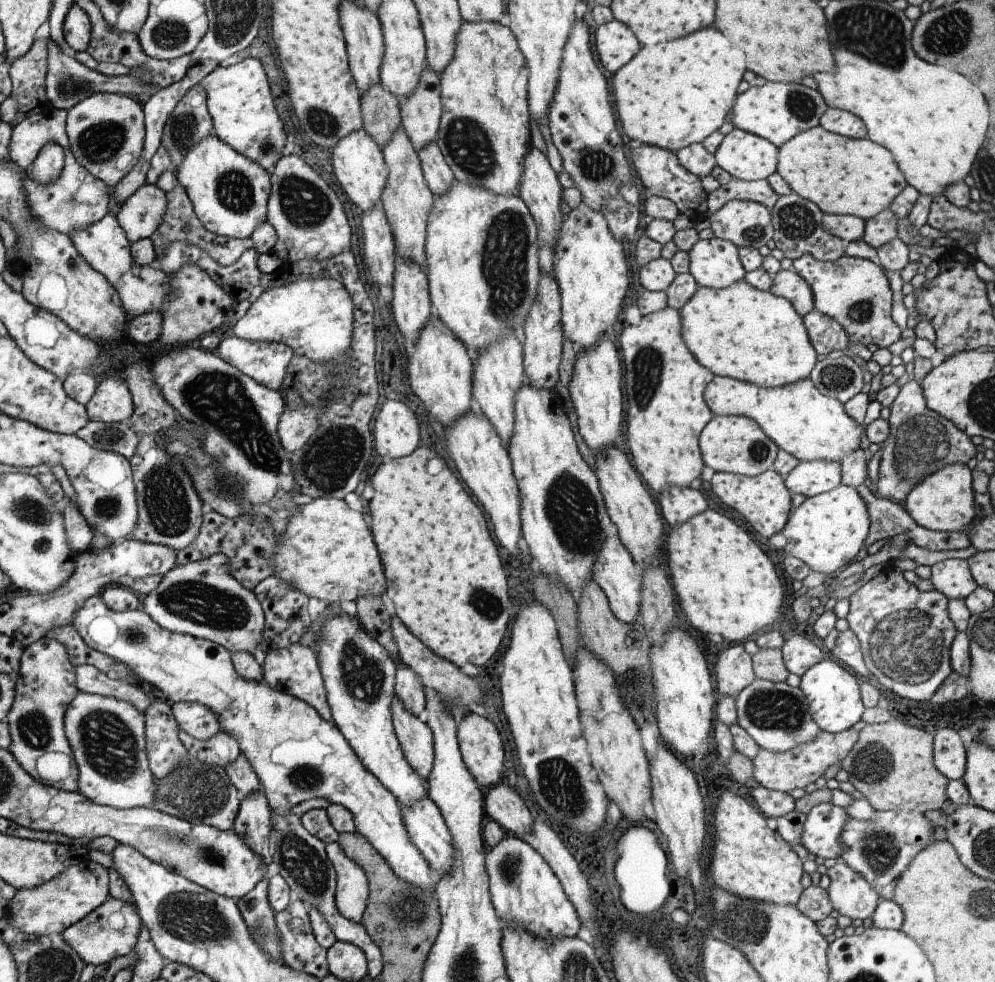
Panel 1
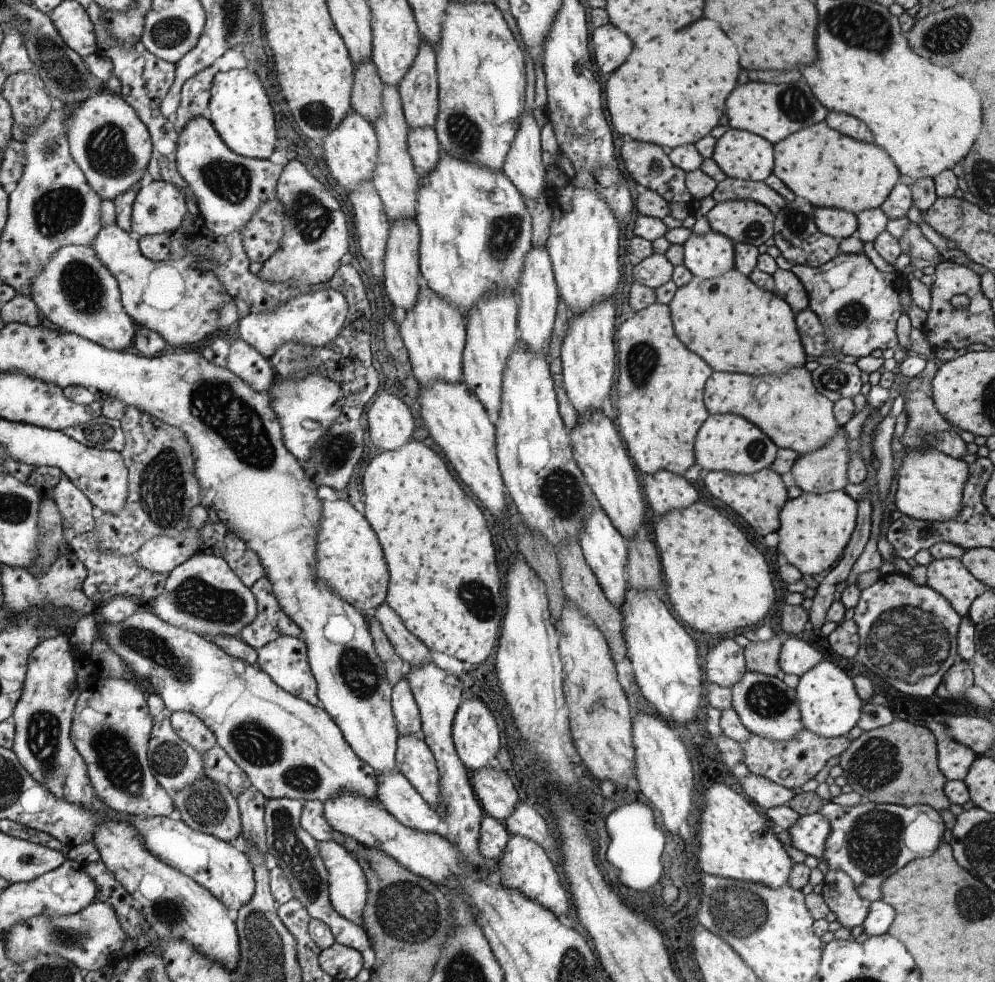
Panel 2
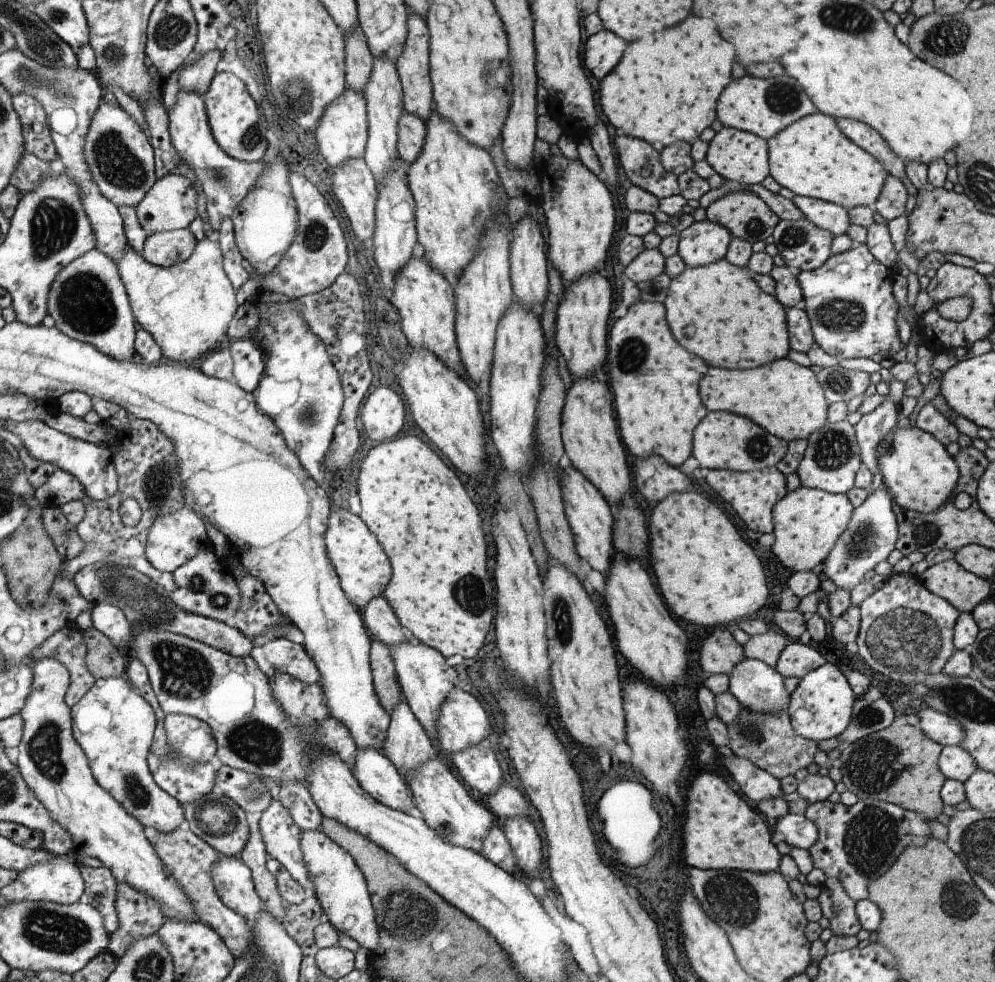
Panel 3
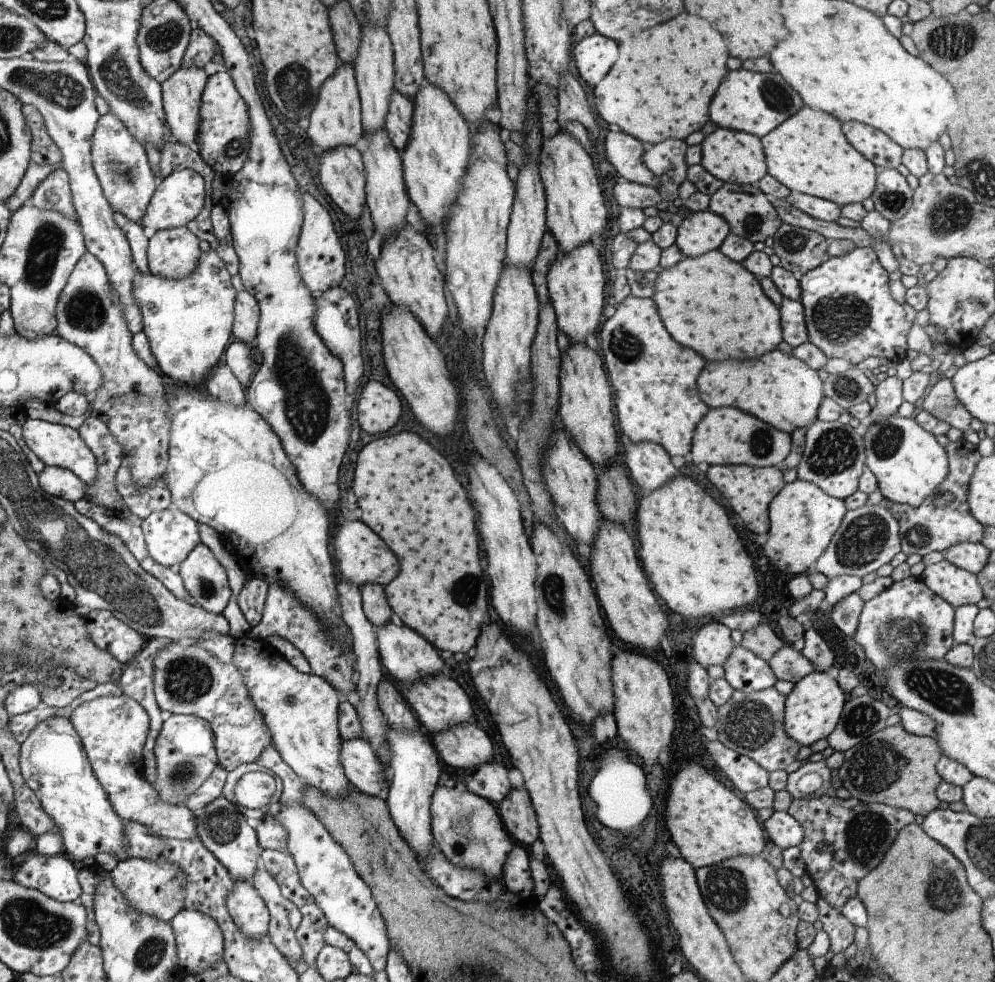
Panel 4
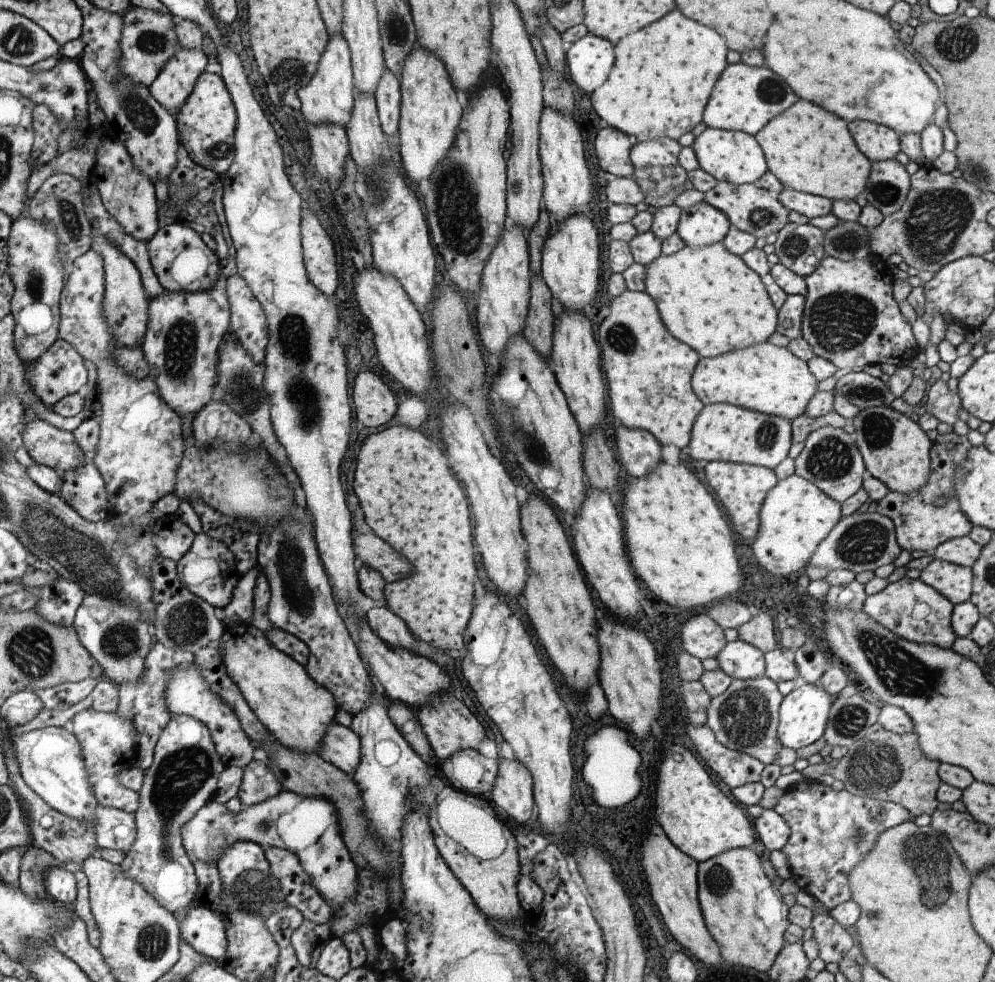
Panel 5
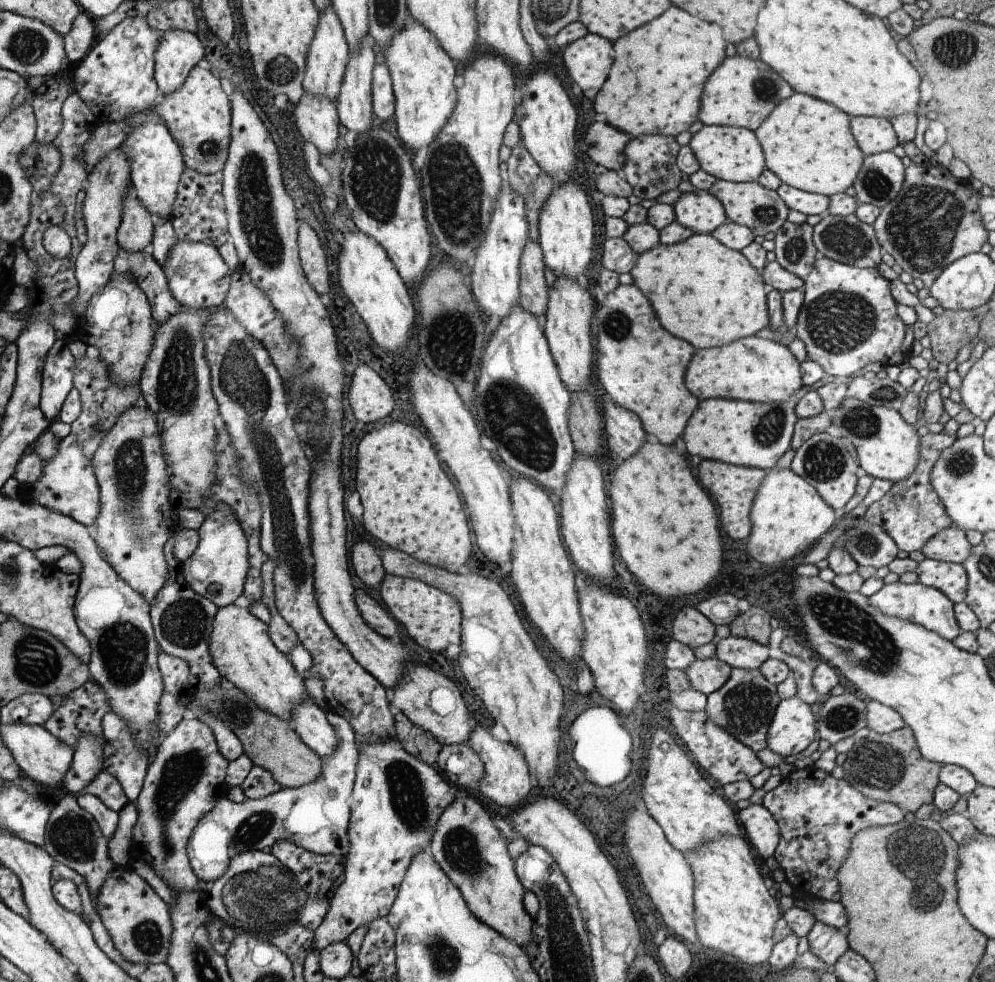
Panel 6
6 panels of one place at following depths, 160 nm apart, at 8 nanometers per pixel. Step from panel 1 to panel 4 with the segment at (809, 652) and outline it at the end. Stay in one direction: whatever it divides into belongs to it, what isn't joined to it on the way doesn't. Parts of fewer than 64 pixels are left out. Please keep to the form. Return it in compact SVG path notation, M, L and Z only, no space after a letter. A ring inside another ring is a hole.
M787 643L767 661L777 680L790 681L794 684L814 671L813 664L807 660L807 655L804 652L796 652Z

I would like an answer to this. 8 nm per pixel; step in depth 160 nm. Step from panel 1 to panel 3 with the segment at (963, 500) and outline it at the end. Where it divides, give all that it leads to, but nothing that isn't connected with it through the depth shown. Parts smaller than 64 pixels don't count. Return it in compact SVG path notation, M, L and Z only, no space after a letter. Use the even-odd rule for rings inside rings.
M915 426L893 428L876 447L878 468L884 486L904 509L931 513L949 500L959 477L959 468L946 447L933 435Z

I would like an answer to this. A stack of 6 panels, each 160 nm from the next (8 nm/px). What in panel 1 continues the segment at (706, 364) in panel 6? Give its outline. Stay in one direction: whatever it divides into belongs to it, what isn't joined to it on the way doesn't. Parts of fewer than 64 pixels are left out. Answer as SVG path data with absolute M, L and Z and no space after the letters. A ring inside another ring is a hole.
M715 375L706 385L703 395L714 415L744 415L751 418L780 449L799 461L841 462L854 449L866 445L864 424L850 418L839 400L823 395L809 376L772 388Z

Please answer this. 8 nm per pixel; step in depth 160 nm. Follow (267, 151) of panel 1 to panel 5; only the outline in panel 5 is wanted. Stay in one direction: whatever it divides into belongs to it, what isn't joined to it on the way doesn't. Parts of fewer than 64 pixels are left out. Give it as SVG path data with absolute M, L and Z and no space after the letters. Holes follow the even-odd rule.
M214 70L202 73L192 94L177 113L181 141L190 158L201 167L220 175L228 172L234 160L237 111L222 74L215 74Z

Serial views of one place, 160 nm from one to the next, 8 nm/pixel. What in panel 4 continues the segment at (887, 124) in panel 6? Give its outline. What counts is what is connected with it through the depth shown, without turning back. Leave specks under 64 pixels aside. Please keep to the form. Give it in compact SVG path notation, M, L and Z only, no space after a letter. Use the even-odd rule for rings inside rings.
M844 121L842 130L848 142L878 169L896 169L900 166L903 148L885 132L856 121Z

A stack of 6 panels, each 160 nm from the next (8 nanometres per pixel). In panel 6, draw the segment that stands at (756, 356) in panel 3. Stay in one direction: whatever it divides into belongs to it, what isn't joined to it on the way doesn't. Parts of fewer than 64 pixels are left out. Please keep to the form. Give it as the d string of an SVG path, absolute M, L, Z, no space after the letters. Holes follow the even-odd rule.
M694 233L684 242L671 245L658 243L653 249L638 255L630 274L633 276L633 284L651 302L663 328L686 340L695 349L727 345L769 326L762 272L756 270L740 251L724 246L710 233Z

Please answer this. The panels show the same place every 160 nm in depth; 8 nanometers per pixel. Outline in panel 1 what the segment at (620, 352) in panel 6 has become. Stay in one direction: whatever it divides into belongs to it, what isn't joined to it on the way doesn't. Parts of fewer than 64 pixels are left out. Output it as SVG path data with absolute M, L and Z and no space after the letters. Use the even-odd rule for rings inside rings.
M667 306L643 315L638 325L624 323L616 333L621 342L622 360L625 362L627 444L635 469L640 472L654 495L669 489L670 485L690 487L692 480L700 476L705 464L699 447L699 436L714 416L704 400L703 392L715 374L702 366L686 348L681 335L681 320L679 310Z

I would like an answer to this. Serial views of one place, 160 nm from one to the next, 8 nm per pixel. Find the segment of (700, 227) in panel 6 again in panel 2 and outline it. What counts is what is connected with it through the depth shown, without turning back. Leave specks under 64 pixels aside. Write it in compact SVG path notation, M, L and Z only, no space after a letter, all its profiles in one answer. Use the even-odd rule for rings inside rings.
M692 233L683 244L683 266L698 278L718 278L735 269L735 244L722 234Z

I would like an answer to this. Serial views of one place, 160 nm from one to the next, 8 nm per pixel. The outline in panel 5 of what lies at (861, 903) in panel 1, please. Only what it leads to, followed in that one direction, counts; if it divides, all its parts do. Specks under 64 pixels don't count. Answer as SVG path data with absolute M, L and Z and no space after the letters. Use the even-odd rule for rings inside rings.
M829 914L813 916L811 926L813 938L818 945L818 956L825 964L836 962L847 956L854 940L841 924Z

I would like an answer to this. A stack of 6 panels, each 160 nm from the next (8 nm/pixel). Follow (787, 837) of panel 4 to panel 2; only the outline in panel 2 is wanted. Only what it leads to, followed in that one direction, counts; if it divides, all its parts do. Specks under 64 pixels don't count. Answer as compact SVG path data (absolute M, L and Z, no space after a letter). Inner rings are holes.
M820 812L800 816L789 830L793 846L804 852L805 855L811 854L819 860L826 850L826 840L830 832L830 822Z

